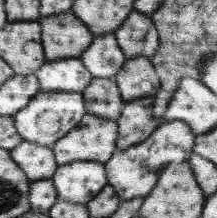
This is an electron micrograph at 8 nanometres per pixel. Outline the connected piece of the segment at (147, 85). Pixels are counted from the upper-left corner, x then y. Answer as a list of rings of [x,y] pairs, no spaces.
[[[145,56],[127,59],[113,80],[125,102],[155,97],[160,91],[160,76],[150,58]]]

